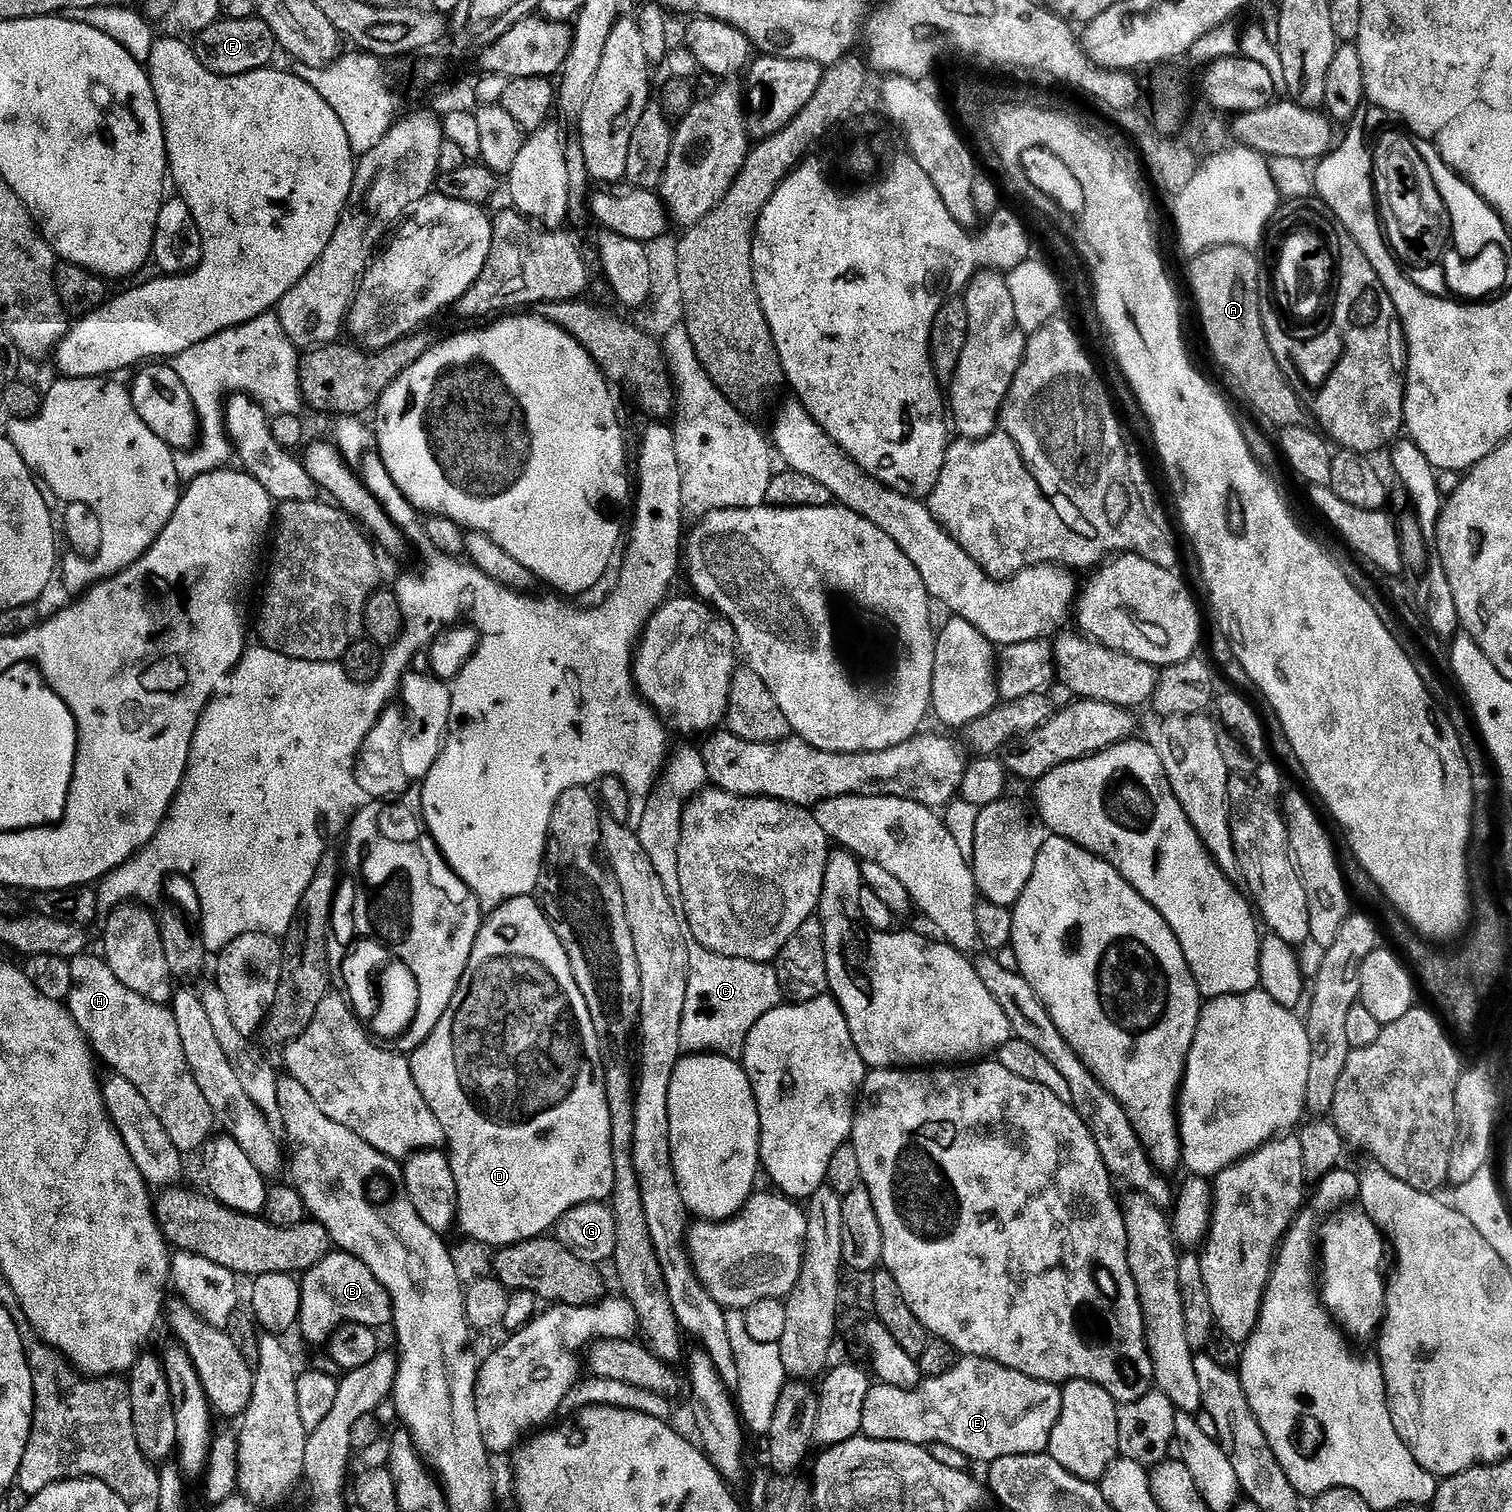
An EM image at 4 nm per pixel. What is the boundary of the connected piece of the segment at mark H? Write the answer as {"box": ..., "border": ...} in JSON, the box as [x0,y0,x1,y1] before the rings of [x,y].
{"box":[66,954,214,1154],"border":[[[83,954],[72,958],[73,988],[66,1001],[66,1007],[76,1019],[76,1024],[84,1033],[91,1051],[97,1057],[105,1060],[111,1071],[124,1075],[134,1085],[139,1093],[150,1104],[157,1114],[166,1133],[173,1139],[174,1146],[183,1154],[196,1152],[208,1140],[212,1132],[212,1115],[214,1109],[206,1102],[202,1090],[198,1090],[198,1082],[194,1082],[194,1074],[186,1062],[186,1054],[182,1050],[182,1038],[178,1034],[178,1022],[174,1022],[171,1007],[148,1001],[142,994],[127,989],[114,976],[110,966],[99,955]]]}

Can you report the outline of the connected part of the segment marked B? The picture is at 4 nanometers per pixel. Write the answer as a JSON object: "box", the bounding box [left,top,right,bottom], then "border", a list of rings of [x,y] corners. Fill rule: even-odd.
{"box":[300,1250,392,1330],"border":[[[333,1250],[326,1259],[303,1273],[300,1298],[306,1298],[306,1310],[316,1310],[322,1302],[330,1310],[330,1330],[343,1324],[361,1324],[383,1330],[392,1324],[392,1299],[388,1291],[374,1278],[371,1270],[346,1250]]]}

